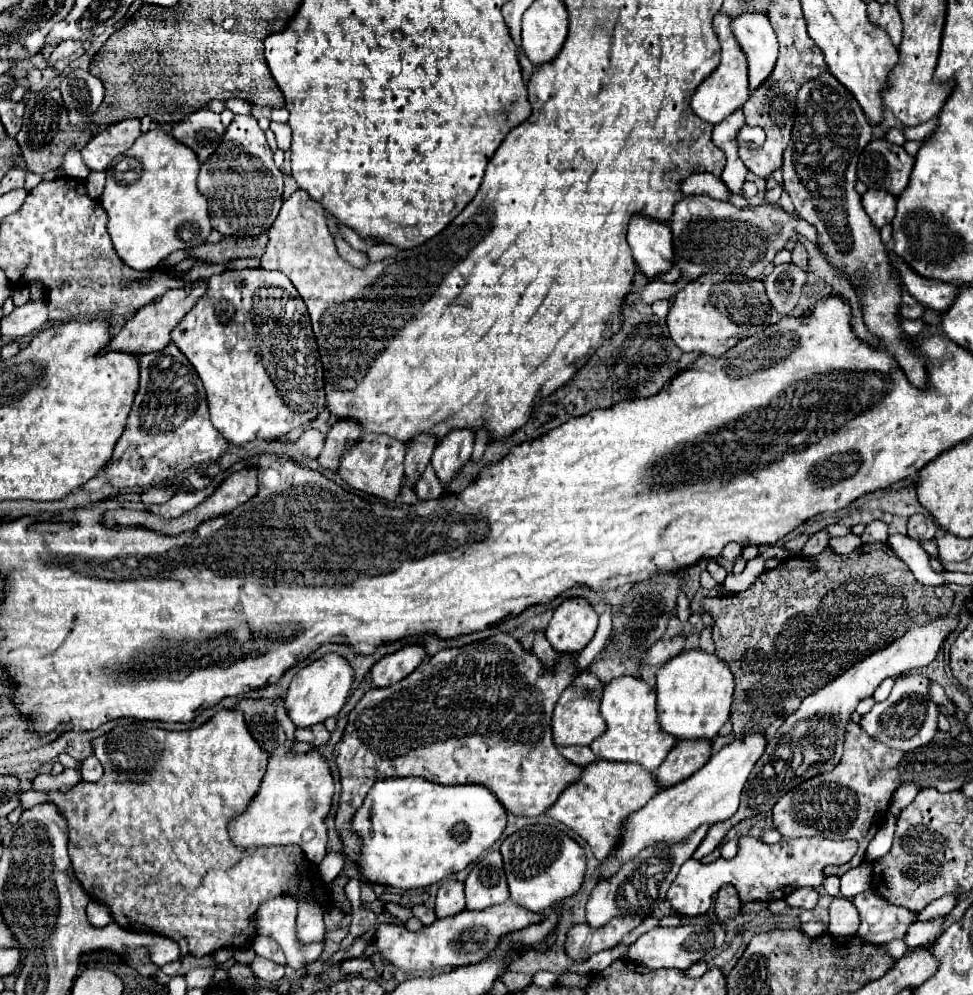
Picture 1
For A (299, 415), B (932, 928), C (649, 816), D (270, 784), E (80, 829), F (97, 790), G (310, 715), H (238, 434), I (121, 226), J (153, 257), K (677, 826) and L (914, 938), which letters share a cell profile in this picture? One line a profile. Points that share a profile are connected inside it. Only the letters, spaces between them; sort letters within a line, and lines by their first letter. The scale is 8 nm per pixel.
A H
B L
C K
D
E F
G
I J

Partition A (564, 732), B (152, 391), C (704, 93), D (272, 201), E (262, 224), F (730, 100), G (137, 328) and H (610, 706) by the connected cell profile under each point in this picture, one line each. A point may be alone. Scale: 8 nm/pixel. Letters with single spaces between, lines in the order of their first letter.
A
B
C F
D E
G
H

